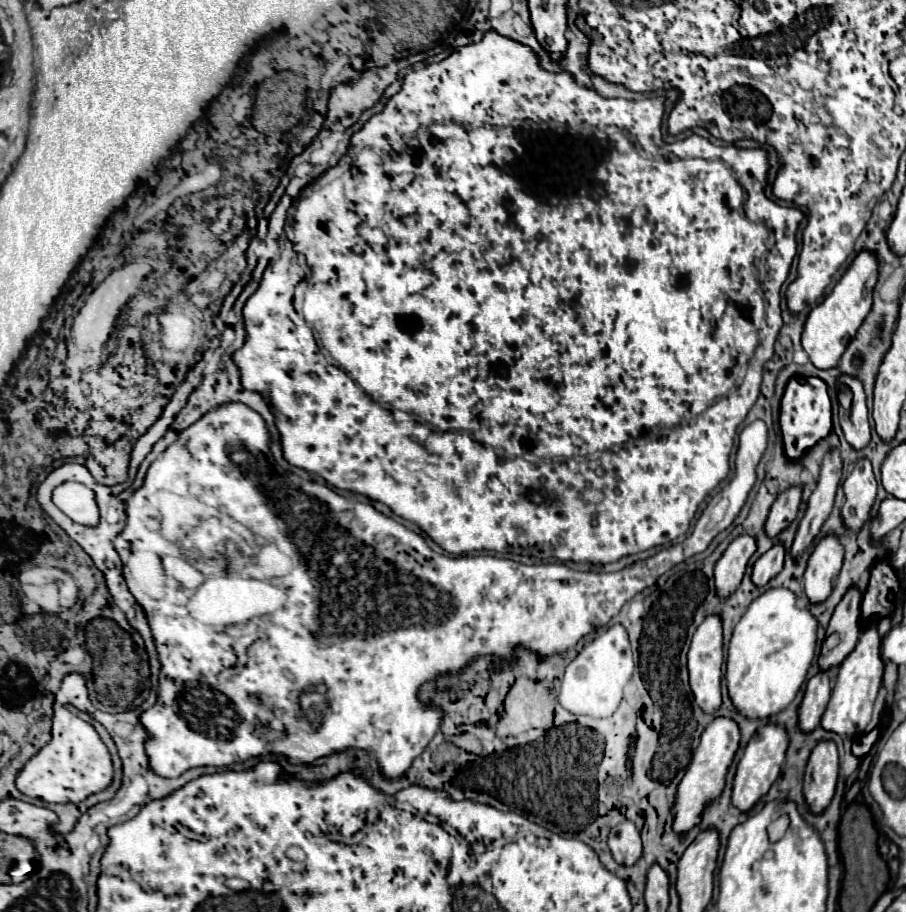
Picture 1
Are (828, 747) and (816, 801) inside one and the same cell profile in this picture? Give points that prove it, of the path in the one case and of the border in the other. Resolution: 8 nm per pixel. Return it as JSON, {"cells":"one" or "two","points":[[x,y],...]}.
{"cells":"one","points":[[832,774]]}

